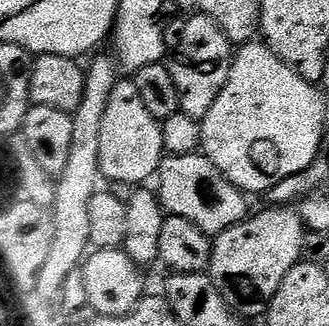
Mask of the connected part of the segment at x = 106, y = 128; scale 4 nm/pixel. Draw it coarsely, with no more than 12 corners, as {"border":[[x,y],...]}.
{"border":[[119,79],[100,125],[111,185],[153,181],[167,155],[162,125]]}

